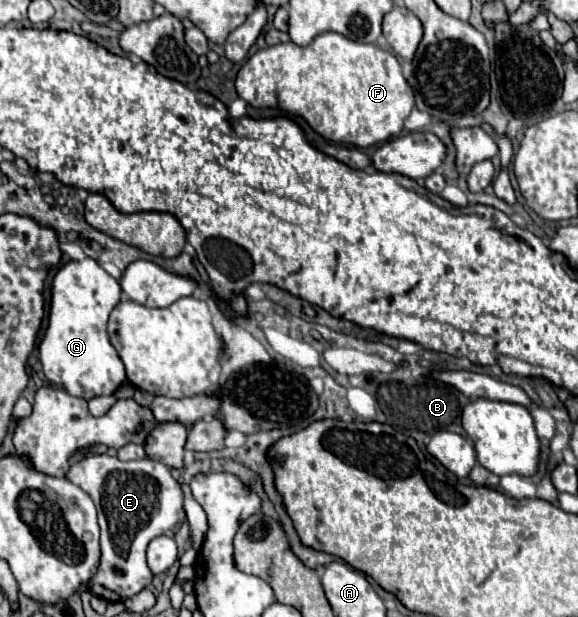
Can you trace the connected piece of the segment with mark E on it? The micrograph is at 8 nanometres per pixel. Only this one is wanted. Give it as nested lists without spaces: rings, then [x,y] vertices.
[[[87,451],[71,465],[67,479],[87,491],[99,513],[101,527],[101,565],[89,579],[93,595],[105,601],[125,601],[151,585],[153,573],[145,561],[145,549],[159,535],[173,537],[185,519],[183,491],[171,477],[167,465],[149,457],[137,461],[119,461],[107,453],[93,455]]]

